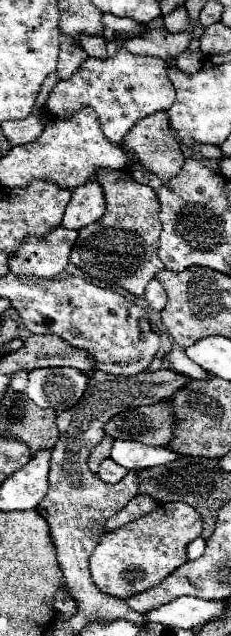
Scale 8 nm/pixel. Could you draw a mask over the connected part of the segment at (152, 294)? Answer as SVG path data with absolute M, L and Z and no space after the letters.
M149 282L145 288L145 302L151 310L161 312L165 308L165 290L157 282Z

